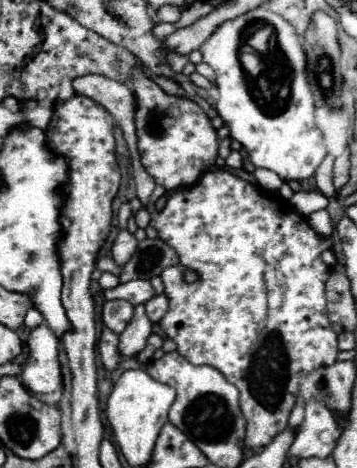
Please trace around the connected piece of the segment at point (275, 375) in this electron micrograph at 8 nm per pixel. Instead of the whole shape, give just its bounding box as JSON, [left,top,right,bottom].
[146,168,338,448]

